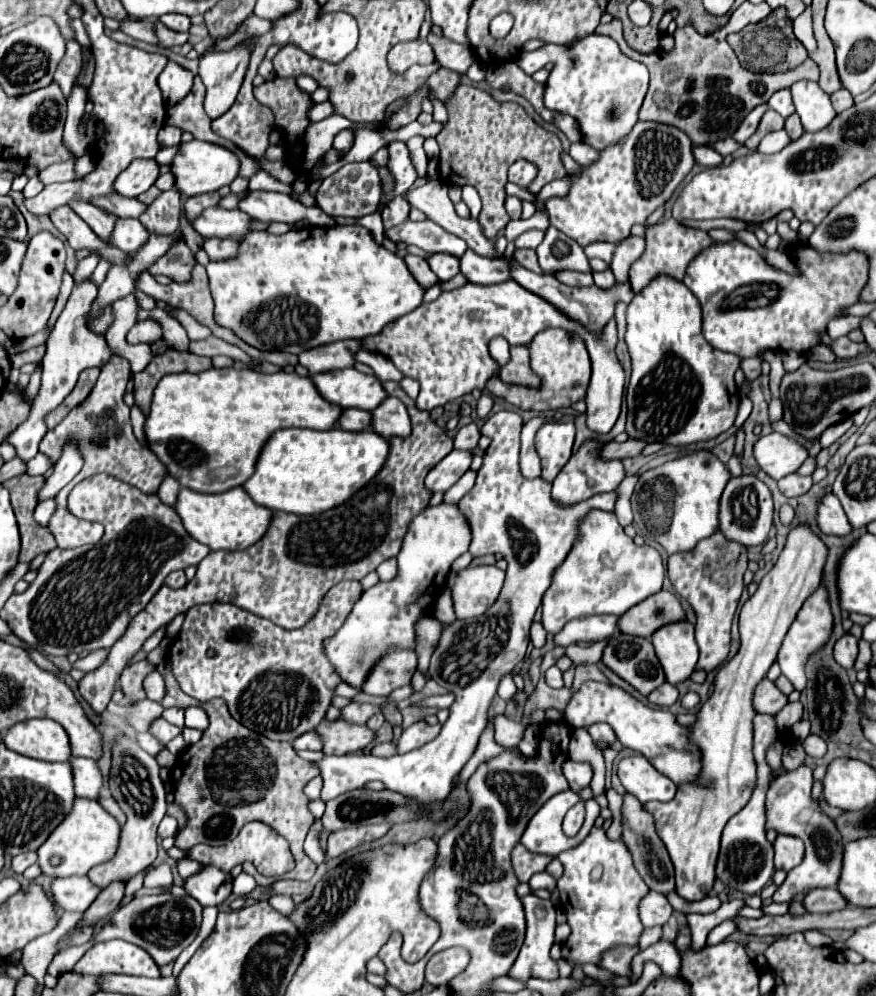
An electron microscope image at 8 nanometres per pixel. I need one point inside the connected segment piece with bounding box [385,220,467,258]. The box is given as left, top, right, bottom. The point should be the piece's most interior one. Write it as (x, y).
(426, 235)

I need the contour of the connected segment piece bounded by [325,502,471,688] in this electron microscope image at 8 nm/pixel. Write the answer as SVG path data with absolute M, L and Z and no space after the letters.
M441 502L439 506L427 506L423 512L413 516L403 538L403 548L397 556L397 578L391 582L379 582L365 590L343 628L333 638L325 640L325 652L337 672L341 672L343 682L361 688L365 672L369 672L373 660L379 660L389 646L415 648L415 622L431 610L453 560L465 554L469 544L471 528L457 504Z

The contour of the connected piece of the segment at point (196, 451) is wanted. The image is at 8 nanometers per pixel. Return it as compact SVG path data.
M227 366L161 378L143 434L149 450L183 488L217 494L241 486L253 474L259 450L273 432L281 428L329 430L337 426L337 416L341 408L323 400L311 378L295 372L265 374Z

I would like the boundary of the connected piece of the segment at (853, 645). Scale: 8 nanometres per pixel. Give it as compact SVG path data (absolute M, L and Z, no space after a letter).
M845 634L843 638L837 640L835 644L835 660L837 664L841 664L843 668L853 668L853 662L857 658L857 638L853 634Z

